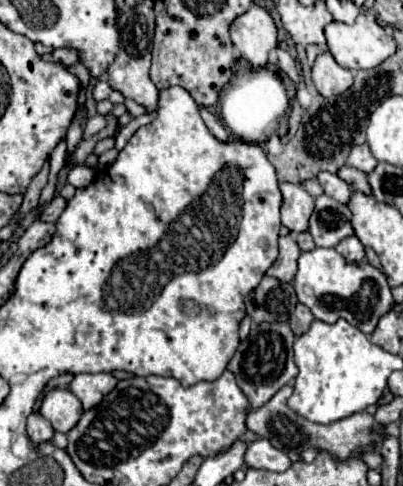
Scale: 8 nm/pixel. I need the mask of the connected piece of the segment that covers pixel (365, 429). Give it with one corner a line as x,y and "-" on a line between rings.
285,385
281,387
263,407
255,409
249,413
247,417
247,427
257,433
259,437
263,439
269,439
269,443
273,443
273,447
289,453
289,447
291,451
295,453
301,453
301,449
319,449
319,451
327,451
331,453
337,461
343,461
351,455
361,455
359,449
361,447
369,447
375,443
375,451
379,451
383,439
387,437
387,427
383,427
381,423
377,423
373,419
371,413
355,413
347,419
341,419
337,423
329,423
329,425
321,425
321,423
309,423
307,419
299,417
295,411
291,411
287,407
287,399
291,397
293,393
293,387
291,385

